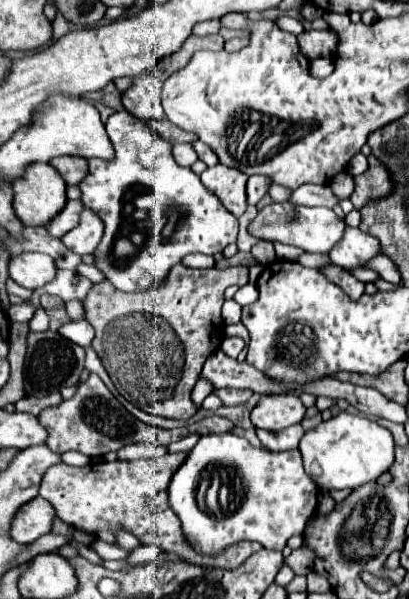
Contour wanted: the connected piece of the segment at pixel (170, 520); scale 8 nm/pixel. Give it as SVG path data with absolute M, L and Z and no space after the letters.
M185 452L167 454L155 460L97 462L87 464L83 468L55 464L45 472L39 496L53 504L57 516L63 522L79 526L91 532L93 536L101 530L115 532L117 528L123 528L135 534L141 544L163 546L165 552L175 552L191 564L233 570L239 564L243 564L251 554L259 552L259 548L263 546L243 540L239 544L233 544L231 548L225 548L223 552L219 552L219 556L199 556L199 552L195 552L195 548L191 548L191 544L183 540L183 528L179 528L179 518L175 516L175 512L171 512L171 506L167 504L167 484L171 482L175 468L183 464L183 458L187 458Z

